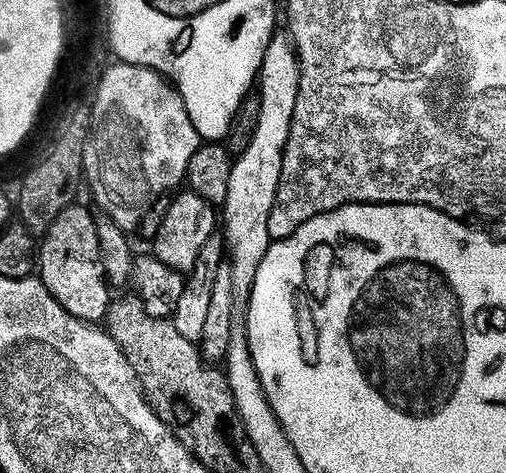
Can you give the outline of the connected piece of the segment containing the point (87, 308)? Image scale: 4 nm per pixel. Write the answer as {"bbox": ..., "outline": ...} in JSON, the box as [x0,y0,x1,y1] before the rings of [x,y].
{"bbox":[38,204,110,323],"outline":[[[78,204],[66,205],[64,211],[60,211],[60,215],[56,215],[56,223],[52,223],[52,227],[48,227],[38,249],[38,273],[50,294],[65,307],[67,313],[82,321],[96,323],[105,318],[110,302],[110,295],[108,295],[110,287],[104,276],[103,263],[100,260],[99,241],[94,222],[95,214]]]}

